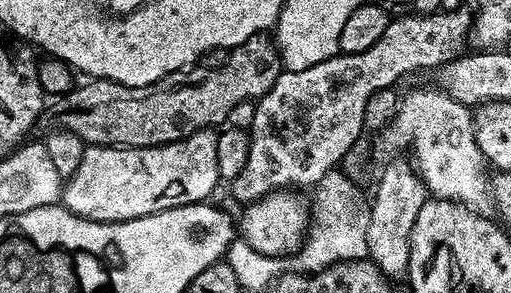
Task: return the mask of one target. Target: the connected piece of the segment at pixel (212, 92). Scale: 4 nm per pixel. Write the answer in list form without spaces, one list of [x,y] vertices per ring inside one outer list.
[[[258,35],[232,50],[227,65],[217,70],[186,67],[155,83],[147,83],[147,87],[86,80],[86,85],[78,84],[52,102],[52,124],[79,135],[86,146],[116,145],[118,149],[138,149],[175,143],[197,129],[224,126],[235,106],[244,101],[256,102],[267,95],[282,72],[281,54],[276,44],[268,36]]]

